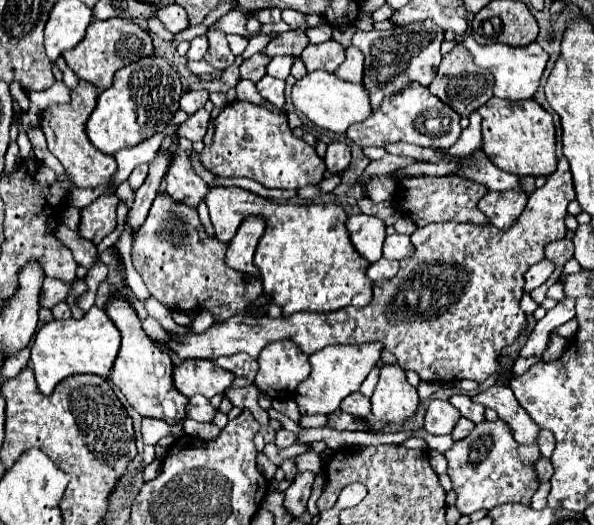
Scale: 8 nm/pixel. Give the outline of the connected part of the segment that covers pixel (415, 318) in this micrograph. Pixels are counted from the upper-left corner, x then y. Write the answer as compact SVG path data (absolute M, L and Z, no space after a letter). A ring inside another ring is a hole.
M568 159L558 161L558 169L546 177L546 185L536 189L528 197L528 205L514 223L512 229L500 231L488 225L474 223L432 223L420 227L412 233L412 245L416 247L412 257L400 261L400 271L388 281L376 281L372 285L374 297L366 307L344 307L332 313L316 313L316 311L298 311L296 315L282 315L272 319L268 315L262 317L246 317L232 315L224 323L210 325L204 333L194 333L192 329L178 339L168 333L166 347L174 351L180 359L210 359L228 357L234 353L248 353L258 359L264 345L278 339L292 339L300 345L306 355L320 351L328 345L360 345L380 341L384 349L396 355L398 365L408 371L416 371L422 381L440 383L440 381L460 381L472 379L476 383L484 383L491 375L500 375L498 355L506 345L512 345L520 333L526 331L526 313L520 309L520 297L524 293L524 273L538 261L544 259L544 247L552 241L566 237L566 207L576 197L572 189L572 175L568 171Z

